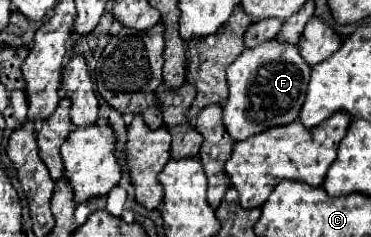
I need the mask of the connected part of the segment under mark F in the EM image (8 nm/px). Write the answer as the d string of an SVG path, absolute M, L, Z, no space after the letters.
M274 39L258 45L256 49L244 49L226 69L226 81L230 95L222 107L222 117L232 141L238 143L256 133L262 133L264 129L288 125L298 119L300 105L304 103L304 93L310 81L310 65L304 65L296 45Z

